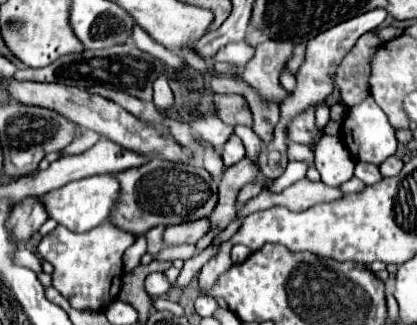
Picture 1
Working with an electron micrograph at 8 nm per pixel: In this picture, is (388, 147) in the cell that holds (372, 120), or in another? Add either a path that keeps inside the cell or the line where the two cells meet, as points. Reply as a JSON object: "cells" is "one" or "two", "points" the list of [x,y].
{"cells":"one","points":[[375,135]]}

